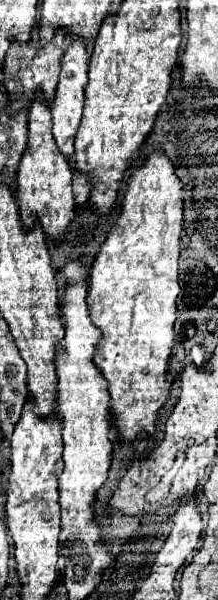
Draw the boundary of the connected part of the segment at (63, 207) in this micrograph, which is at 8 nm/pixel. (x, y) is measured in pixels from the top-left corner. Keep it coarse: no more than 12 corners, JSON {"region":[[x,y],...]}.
{"region":[[43,92],[17,170],[21,220],[59,238],[75,212],[71,168]]}

